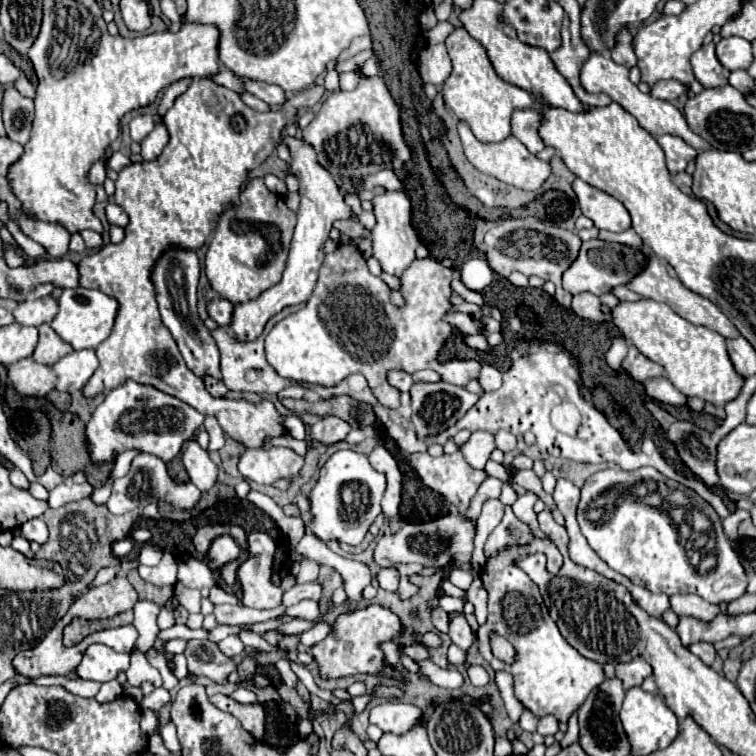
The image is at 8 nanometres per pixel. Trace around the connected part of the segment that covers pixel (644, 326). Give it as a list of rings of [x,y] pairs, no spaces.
[[[654,300],[622,302],[612,310],[612,316],[624,338],[632,340],[632,344],[644,356],[662,364],[674,388],[686,398],[696,396],[704,402],[724,408],[740,394],[744,376],[734,370],[734,364],[730,362],[730,356],[726,352],[726,340],[718,332],[704,326],[694,326],[678,316],[668,304]]]

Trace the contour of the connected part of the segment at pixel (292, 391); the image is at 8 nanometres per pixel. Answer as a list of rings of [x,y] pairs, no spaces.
[[[292,384],[292,386],[284,388],[278,396],[280,396],[280,400],[282,400],[282,398],[304,398],[306,392],[308,392],[308,390],[306,390],[304,386],[300,386],[300,384]]]

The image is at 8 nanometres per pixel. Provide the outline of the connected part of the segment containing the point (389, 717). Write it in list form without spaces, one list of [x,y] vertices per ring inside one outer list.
[[[384,702],[372,708],[370,722],[384,732],[392,732],[400,736],[416,728],[416,724],[424,724],[424,712],[412,704]]]

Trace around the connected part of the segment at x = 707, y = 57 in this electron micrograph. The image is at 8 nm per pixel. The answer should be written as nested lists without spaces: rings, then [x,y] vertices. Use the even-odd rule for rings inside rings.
[[[714,44],[702,46],[692,56],[692,70],[694,70],[694,78],[704,88],[720,88],[720,86],[728,84],[730,72],[718,62],[718,58],[714,54]]]

